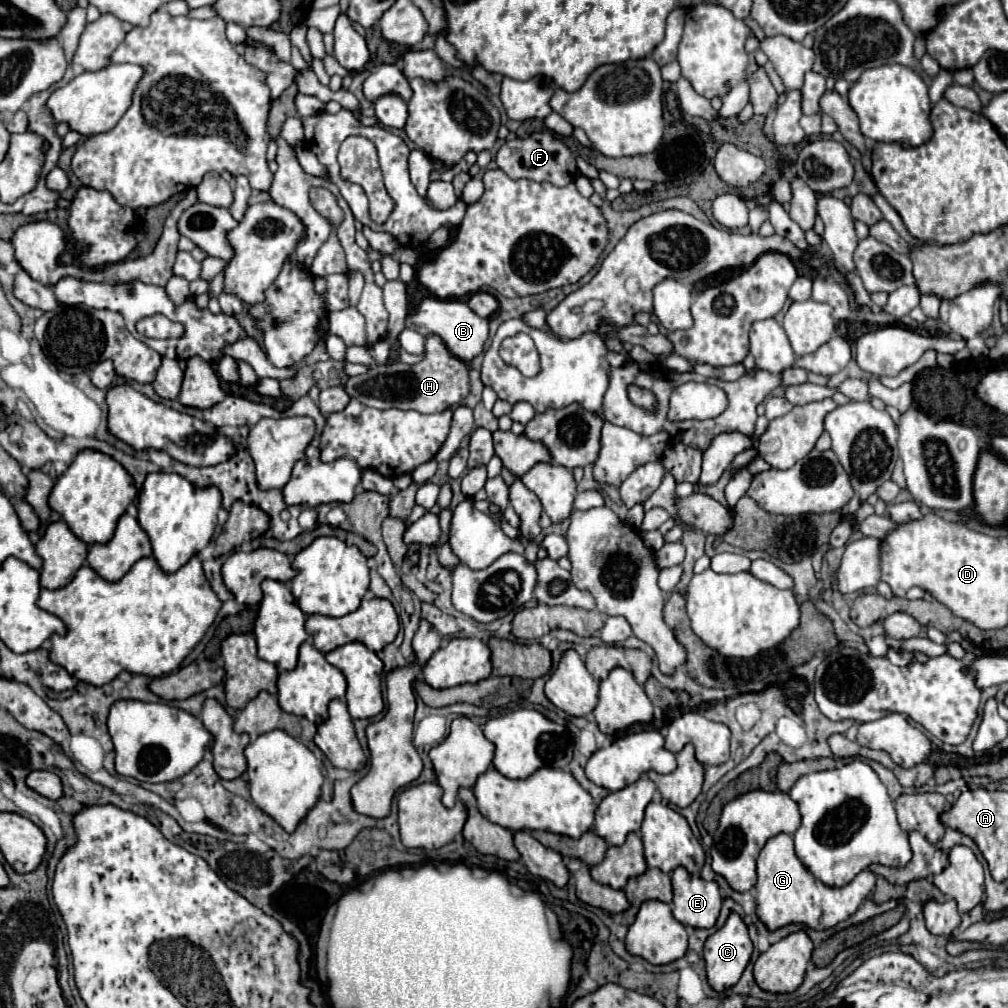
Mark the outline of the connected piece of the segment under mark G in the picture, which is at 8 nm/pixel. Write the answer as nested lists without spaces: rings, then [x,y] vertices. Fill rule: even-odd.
[[[787,833],[771,837],[757,857],[757,917],[769,929],[775,931],[785,925],[805,925],[813,931],[825,931],[835,927],[839,921],[851,917],[865,897],[875,887],[875,875],[865,869],[845,887],[827,887],[817,881],[797,859],[793,851],[793,839]]]

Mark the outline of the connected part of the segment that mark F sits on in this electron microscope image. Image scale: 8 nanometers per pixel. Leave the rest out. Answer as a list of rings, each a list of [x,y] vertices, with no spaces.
[[[539,131],[525,139],[505,141],[503,147],[499,149],[495,161],[497,161],[499,169],[505,171],[511,179],[525,177],[531,181],[549,181],[553,185],[563,187],[563,185],[573,183],[579,175],[579,169],[575,165],[575,155],[569,151],[569,147],[561,139],[557,139],[549,131]]]

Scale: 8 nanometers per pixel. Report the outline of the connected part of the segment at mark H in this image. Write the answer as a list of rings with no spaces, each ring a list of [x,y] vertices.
[[[429,335],[425,341],[425,357],[415,365],[395,363],[395,365],[379,365],[369,369],[363,375],[349,377],[343,385],[345,393],[363,405],[377,407],[377,409],[413,409],[419,413],[437,413],[443,409],[451,409],[459,405],[471,389],[469,383],[469,369],[467,365],[457,359],[445,343],[437,335]]]

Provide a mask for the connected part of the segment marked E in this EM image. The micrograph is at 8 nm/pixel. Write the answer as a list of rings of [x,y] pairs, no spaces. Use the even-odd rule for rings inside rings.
[[[679,867],[671,873],[673,879],[673,917],[695,929],[711,929],[719,917],[723,897],[715,881],[693,877]]]

